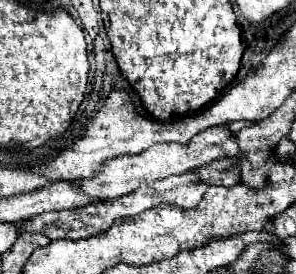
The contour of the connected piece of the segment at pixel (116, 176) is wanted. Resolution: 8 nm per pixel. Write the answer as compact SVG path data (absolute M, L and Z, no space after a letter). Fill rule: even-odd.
M212 127L212 129L198 133L188 145L158 143L158 147L150 147L138 155L120 155L118 159L108 159L102 165L102 171L98 171L98 175L92 175L90 179L80 179L80 191L84 191L86 195L92 195L96 199L104 199L104 197L114 199L114 197L122 197L122 195L136 191L142 183L160 181L170 175L182 175L204 163L210 163L214 159L234 157L236 153L238 153L238 145L236 145L232 133L226 127Z

